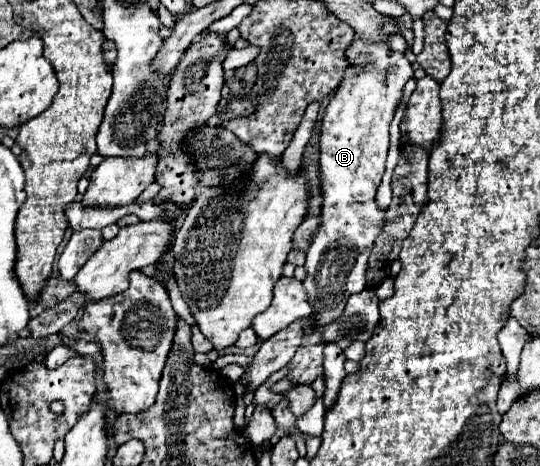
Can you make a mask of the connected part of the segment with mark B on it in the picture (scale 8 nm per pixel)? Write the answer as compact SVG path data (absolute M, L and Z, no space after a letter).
M387 17L383 23L383 37L375 41L367 39L355 39L351 47L347 47L347 69L343 75L343 81L335 95L331 97L329 107L325 109L325 117L321 121L321 191L323 191L323 211L321 211L321 227L313 237L311 247L307 249L307 279L303 281L305 291L309 295L309 303L313 305L315 313L311 319L315 319L315 329L307 341L297 349L293 361L289 363L291 373L287 379L295 383L313 383L317 377L323 375L323 343L321 343L321 333L319 329L327 323L333 323L335 319L341 317L347 299L355 293L361 293L365 289L365 271L367 271L367 259L371 253L371 247L377 239L377 235L383 229L383 215L377 207L375 201L375 191L381 183L381 177L385 173L385 159L389 151L389 125L395 115L395 109L401 101L403 87L405 83L413 77L413 67L405 53L395 53L391 51L387 39L391 35L397 35L401 29L397 27L393 17Z

